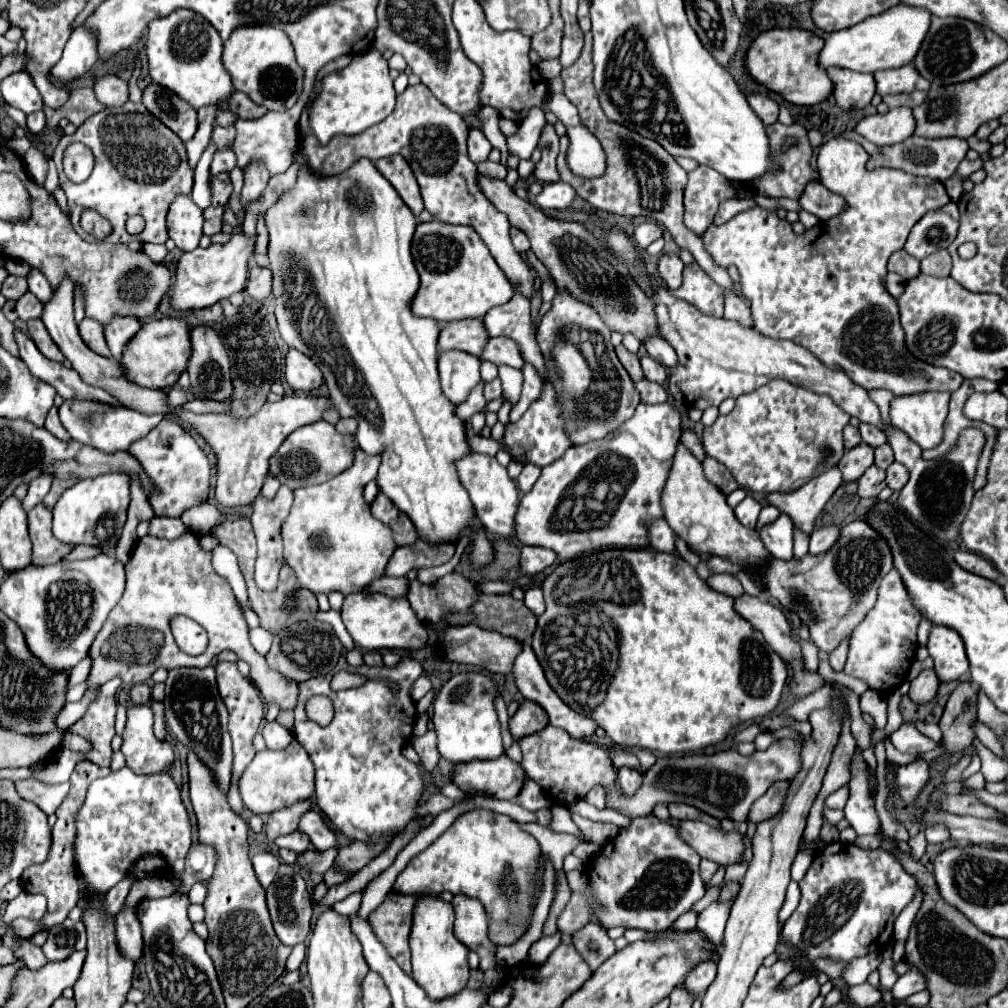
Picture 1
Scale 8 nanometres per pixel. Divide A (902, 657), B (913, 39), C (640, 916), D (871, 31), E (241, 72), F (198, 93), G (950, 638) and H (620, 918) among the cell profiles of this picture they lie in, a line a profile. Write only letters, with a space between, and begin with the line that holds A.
A
B D
C H
E
F
G

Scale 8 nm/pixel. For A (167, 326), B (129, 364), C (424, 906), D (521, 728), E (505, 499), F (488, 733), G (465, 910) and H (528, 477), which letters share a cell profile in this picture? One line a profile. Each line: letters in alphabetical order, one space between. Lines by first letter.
A B
C
D
E
F
G
H

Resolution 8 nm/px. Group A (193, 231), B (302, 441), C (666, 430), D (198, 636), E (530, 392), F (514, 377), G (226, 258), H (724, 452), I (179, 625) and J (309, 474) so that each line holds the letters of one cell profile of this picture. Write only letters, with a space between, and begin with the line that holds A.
A
B J
C
D I
E
F
G
H

